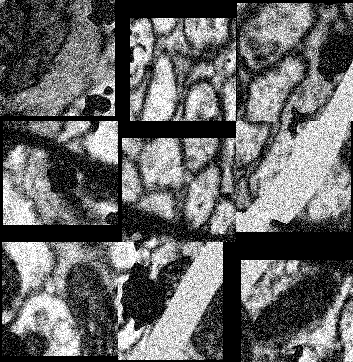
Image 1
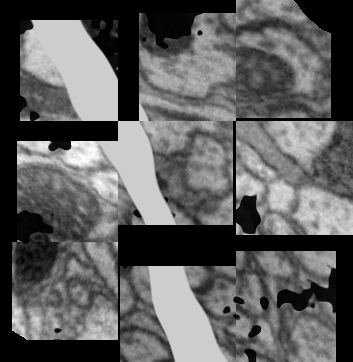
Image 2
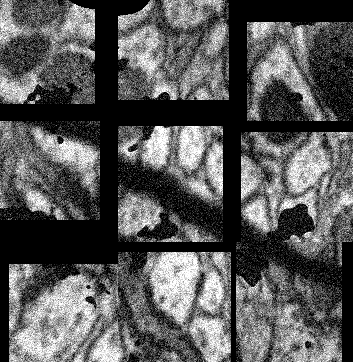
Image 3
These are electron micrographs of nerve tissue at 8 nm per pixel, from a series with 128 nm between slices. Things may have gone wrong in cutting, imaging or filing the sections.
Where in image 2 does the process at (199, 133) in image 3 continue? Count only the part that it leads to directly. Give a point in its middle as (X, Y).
(247, 291)

